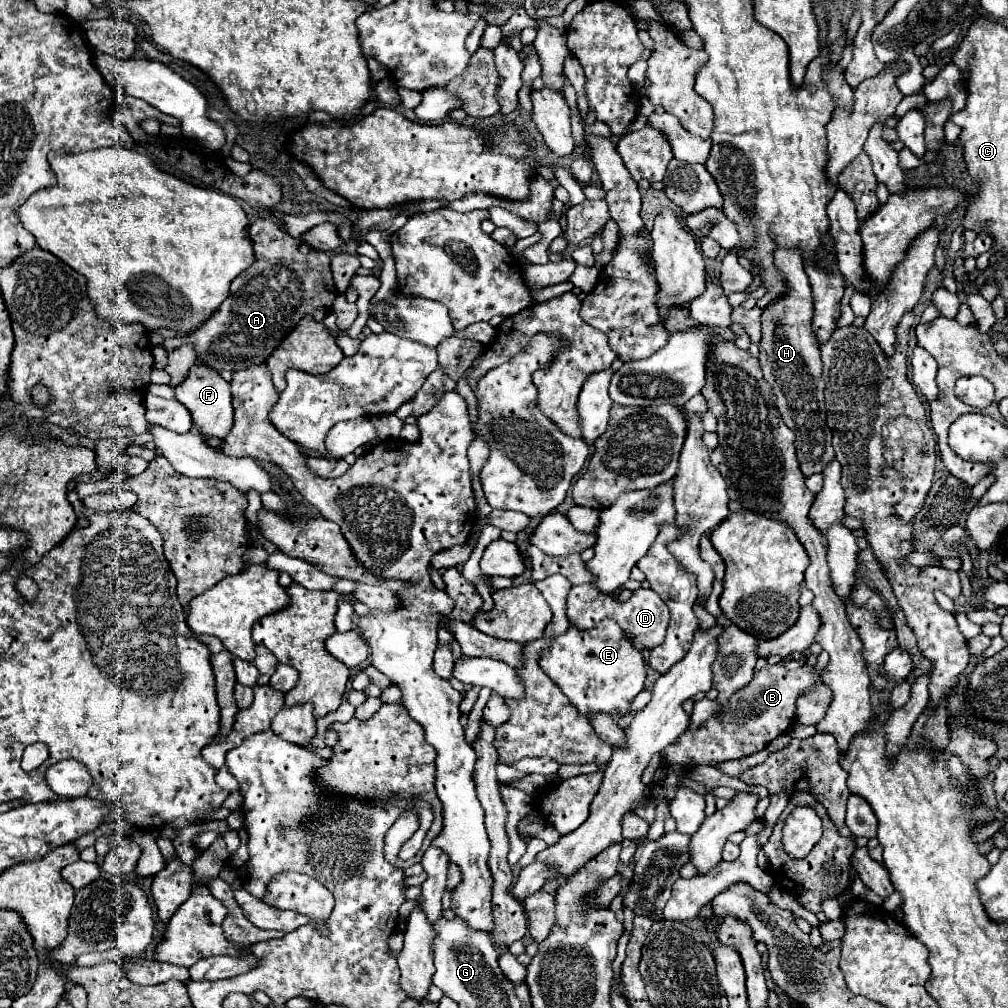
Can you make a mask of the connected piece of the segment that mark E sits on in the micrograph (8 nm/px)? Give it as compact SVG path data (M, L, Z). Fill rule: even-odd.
M603 619L591 629L579 629L575 625L569 625L569 629L563 635L555 637L551 641L551 645L541 651L539 667L549 675L551 681L555 681L555 685L565 693L565 697L583 715L599 713L599 711L605 711L609 715L613 711L617 711L619 715L623 715L629 709L629 703L633 701L633 697L643 691L643 683L645 683L645 675L647 675L647 663L645 663L643 653L633 649L631 641L627 641L621 627L611 619Z

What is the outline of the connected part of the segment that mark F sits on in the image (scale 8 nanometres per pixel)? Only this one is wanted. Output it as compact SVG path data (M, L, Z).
M193 365L189 369L187 379L183 385L175 387L175 399L181 401L193 419L193 425L199 429L199 433L207 437L217 437L223 439L233 427L233 407L231 407L231 387L229 383L215 373L213 369L203 369L203 365Z

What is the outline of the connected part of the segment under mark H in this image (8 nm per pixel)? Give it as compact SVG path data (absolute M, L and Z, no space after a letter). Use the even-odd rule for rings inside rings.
M779 249L779 253L775 253L775 265L779 271L783 271L787 279L787 295L765 307L761 315L763 339L759 345L759 363L765 379L773 387L773 393L777 397L777 409L783 415L785 425L797 435L795 445L801 471L805 477L811 477L815 473L823 473L825 465L831 463L835 457L831 447L831 429L825 423L825 381L821 377L823 365L819 345L811 333L811 285L803 271L803 259L799 257L797 249Z

